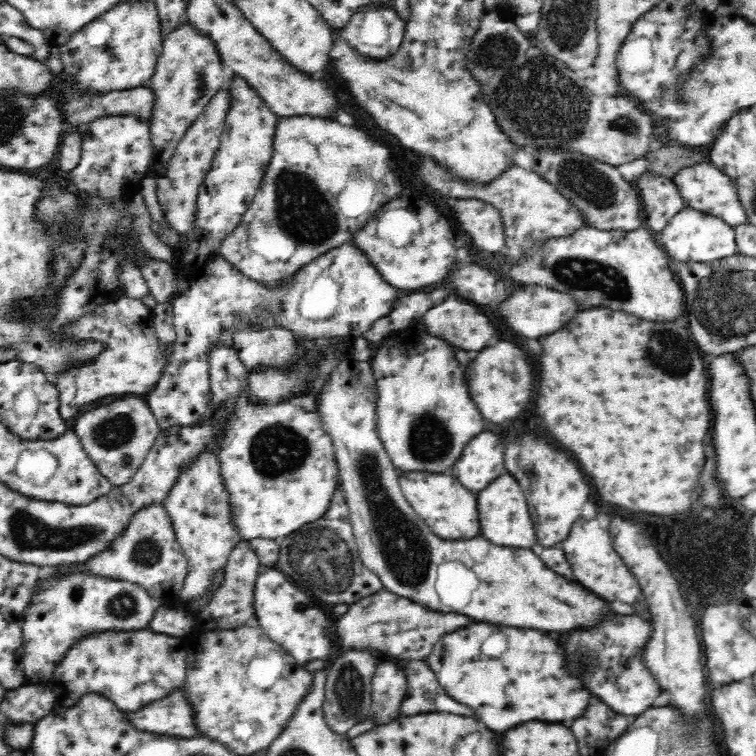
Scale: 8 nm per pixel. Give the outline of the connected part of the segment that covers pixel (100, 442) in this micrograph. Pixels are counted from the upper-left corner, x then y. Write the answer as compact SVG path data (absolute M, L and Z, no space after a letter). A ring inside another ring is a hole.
M124 397L87 411L75 419L73 432L88 453L100 474L111 484L122 486L132 480L142 466L156 436L161 432L144 397Z

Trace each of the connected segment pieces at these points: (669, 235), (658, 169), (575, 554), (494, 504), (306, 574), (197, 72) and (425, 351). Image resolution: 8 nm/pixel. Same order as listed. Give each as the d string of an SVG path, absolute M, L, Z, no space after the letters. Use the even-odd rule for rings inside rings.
M688 206L675 214L657 235L657 240L660 241L672 260L680 260L680 262L709 263L736 254L737 244L734 227L709 212Z
M662 146L659 149L650 151L644 156L649 162L648 171L653 175L662 175L674 178L682 168L694 166L695 164L708 163L710 155L708 148L680 148L680 146Z
M581 517L572 524L568 536L560 544L572 567L574 578L580 584L590 588L598 596L604 596L606 600L620 600L626 604L633 604L634 600L642 596L640 584L610 544L611 540L604 538L604 534L608 534L608 530L604 530L596 518L586 520Z
M506 472L478 494L478 512L480 512L480 526L482 526L480 529L486 540L502 546L529 549L538 543L535 520L530 514L528 501L520 490L518 481L510 478L510 473Z
M338 484L326 514L320 520L302 526L280 542L279 559L274 567L290 575L290 580L298 583L299 588L306 588L306 592L310 592L311 601L320 599L325 604L350 606L363 596L374 594L384 588L379 576L363 565L356 552L355 538L349 521L349 508Z
M184 19L173 31L167 32L163 36L162 54L158 58L157 67L146 88L151 88L156 96L154 102L153 122L149 125L151 141L153 144L153 155L147 168L147 174L158 179L163 176L163 168L167 160L172 156L177 142L182 138L186 129L202 114L202 111L210 100L221 92L226 76L224 76L224 62L222 62L216 43L212 37L206 35L194 23Z
M424 318L412 320L410 326L402 330L390 330L390 334L375 346L371 367L378 388L377 430L386 452L400 472L444 474L462 456L468 442L484 432L486 420L480 414L476 402L472 402L466 370L462 370L460 366L462 365L448 339L428 331Z

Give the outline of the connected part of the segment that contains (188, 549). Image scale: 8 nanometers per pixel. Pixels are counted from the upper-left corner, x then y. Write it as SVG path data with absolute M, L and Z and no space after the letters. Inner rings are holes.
M204 452L200 455L193 466L178 479L162 504L172 517L176 538L187 560L188 572L179 596L189 609L190 604L200 602L210 592L214 576L223 571L234 546L242 541L242 535L234 524L230 492L226 489L216 454Z

